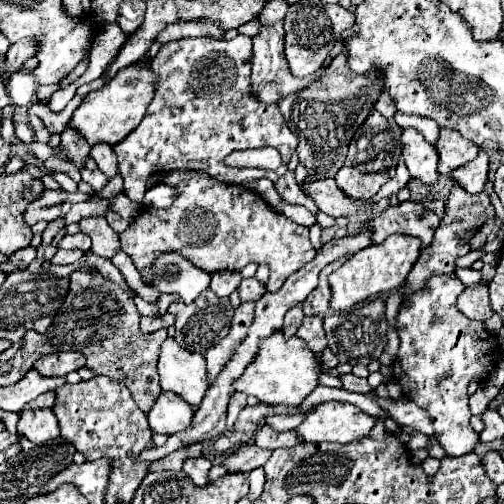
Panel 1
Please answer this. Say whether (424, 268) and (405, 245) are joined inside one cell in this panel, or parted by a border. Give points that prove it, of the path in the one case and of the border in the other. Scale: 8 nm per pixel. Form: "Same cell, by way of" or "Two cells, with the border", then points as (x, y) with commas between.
Two cells, with the border (403, 287), (406, 283), (406, 278), (409, 277), (409, 273), (413, 270), (414, 264), (420, 257), (421, 249), (423, 249)

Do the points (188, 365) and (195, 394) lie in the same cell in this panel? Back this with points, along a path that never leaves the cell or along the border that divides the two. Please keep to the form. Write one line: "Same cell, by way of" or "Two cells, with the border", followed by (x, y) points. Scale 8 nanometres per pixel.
Same cell, by way of (188, 380)

